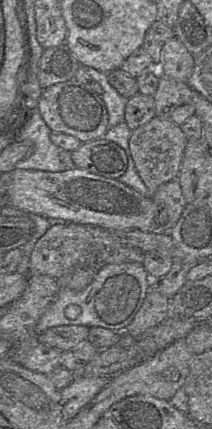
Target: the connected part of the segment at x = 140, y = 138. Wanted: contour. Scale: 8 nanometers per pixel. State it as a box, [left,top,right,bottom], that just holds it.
[129,115,187,195]

